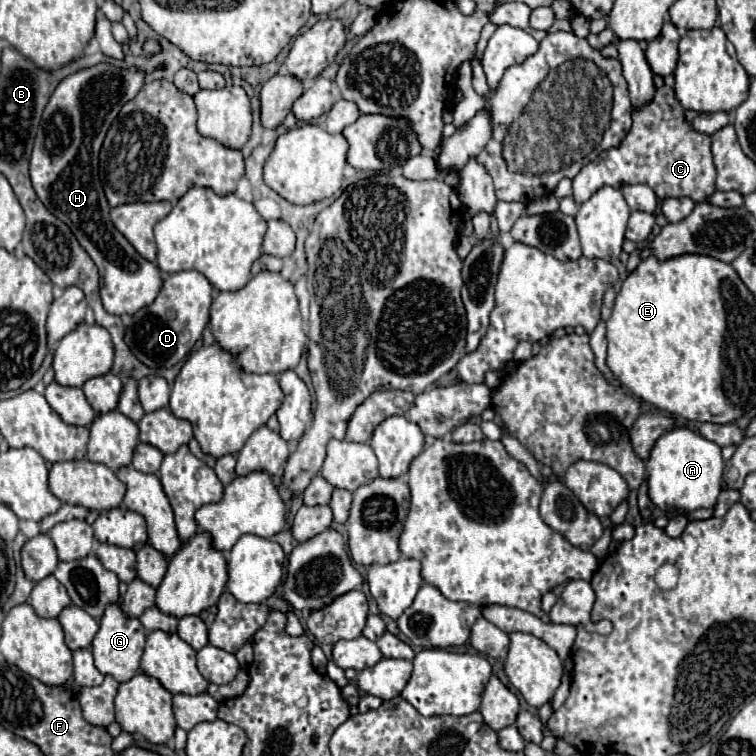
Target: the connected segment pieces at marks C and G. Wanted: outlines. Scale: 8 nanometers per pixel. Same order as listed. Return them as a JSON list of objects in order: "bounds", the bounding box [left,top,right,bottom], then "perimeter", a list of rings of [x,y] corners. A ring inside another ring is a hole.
[{"bounds":[572,86,716,202],"perimeter":[[[662,86],[656,90],[656,98],[632,114],[632,128],[622,140],[620,148],[602,152],[596,160],[586,164],[580,174],[572,180],[574,202],[586,202],[598,188],[612,186],[622,188],[624,184],[648,184],[658,186],[658,196],[664,198],[692,198],[694,202],[706,200],[716,188],[716,168],[712,164],[710,144],[706,134],[692,130],[684,120],[684,108],[674,96],[674,90]]]},{"bounds":[92,604,146,682],"perimeter":[[[112,604],[106,608],[102,620],[100,620],[100,630],[92,642],[92,654],[94,654],[94,664],[96,668],[106,676],[110,674],[116,682],[128,682],[138,674],[140,668],[140,658],[146,642],[146,630],[140,624],[138,618],[126,618],[120,610],[118,604]]]}]

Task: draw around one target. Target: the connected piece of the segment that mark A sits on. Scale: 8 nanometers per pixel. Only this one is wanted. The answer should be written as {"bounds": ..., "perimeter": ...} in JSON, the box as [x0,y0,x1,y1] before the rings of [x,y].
{"bounds":[646,428,724,512],"perimeter":[[[676,428],[662,434],[650,452],[646,468],[648,496],[660,510],[678,508],[682,512],[692,512],[698,508],[714,508],[722,490],[724,460],[720,446],[688,428]]]}

